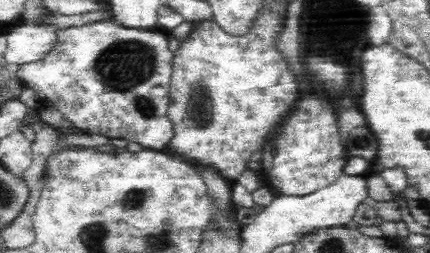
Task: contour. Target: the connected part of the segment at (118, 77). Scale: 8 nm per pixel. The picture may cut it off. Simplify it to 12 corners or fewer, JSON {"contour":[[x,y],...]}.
{"contour":[[112,18],[56,31],[21,86],[86,135],[167,150],[173,52]]}

